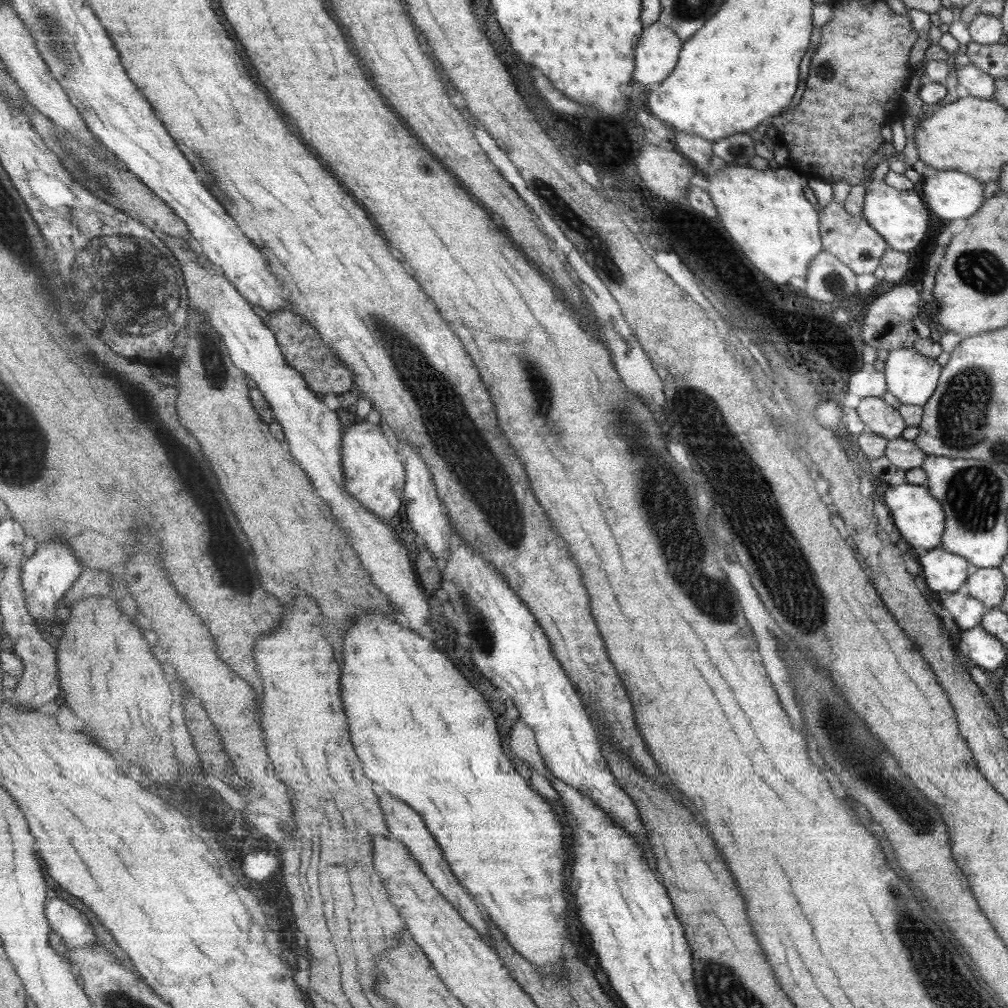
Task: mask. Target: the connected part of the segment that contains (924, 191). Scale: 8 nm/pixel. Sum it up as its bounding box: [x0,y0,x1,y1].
[921,168,984,220]

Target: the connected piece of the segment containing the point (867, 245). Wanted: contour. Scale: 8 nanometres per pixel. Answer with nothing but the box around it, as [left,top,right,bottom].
[820,200,889,275]

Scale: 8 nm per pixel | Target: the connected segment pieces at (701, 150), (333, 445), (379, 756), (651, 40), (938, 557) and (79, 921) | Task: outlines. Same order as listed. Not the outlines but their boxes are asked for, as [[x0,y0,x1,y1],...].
[[673,130,712,174],[160,234,429,630],[342,616,569,976],[635,21,684,89],[912,546,976,594],[46,897,97,948]]

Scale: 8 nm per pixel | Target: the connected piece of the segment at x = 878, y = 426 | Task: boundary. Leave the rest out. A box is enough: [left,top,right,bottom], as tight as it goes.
[855,397,906,441]

